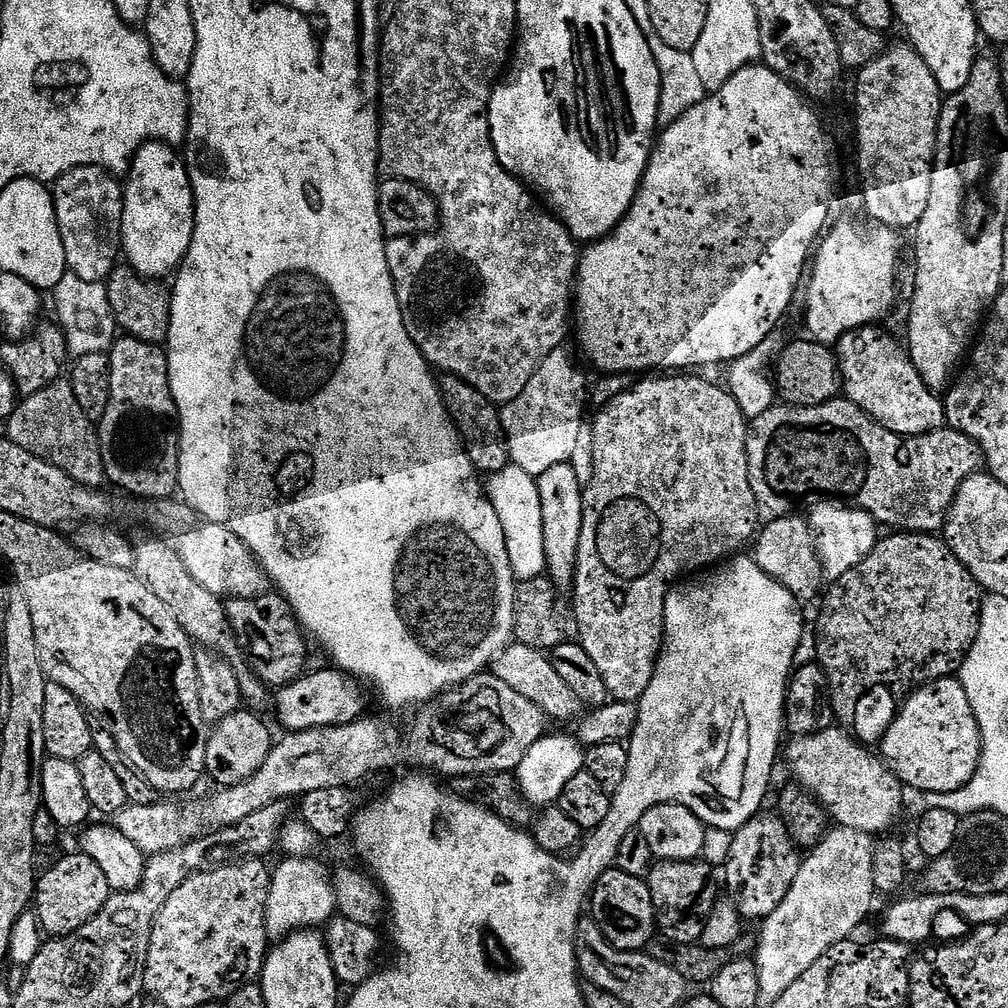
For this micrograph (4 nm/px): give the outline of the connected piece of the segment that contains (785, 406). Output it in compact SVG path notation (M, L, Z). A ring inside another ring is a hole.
M837 398L825 404L806 406L805 408L800 407L798 404L789 404L787 402L781 403L779 406L773 406L770 410L766 410L766 414L757 416L751 421L750 435L748 437L750 482L754 486L756 502L761 509L768 511L769 508L772 514L776 516L786 516L800 510L803 504L815 506L821 502L843 502L845 505L860 508L862 511L871 514L876 519L877 525L884 526L884 524L889 524L892 527L889 529L906 532L939 533L949 519L962 482L966 482L966 478L977 475L981 471L980 464L982 468L982 449L976 441L972 440L964 432L958 432L954 428L945 426L939 428L936 432L927 432L921 436L899 436L896 432L891 432L889 428L884 428L876 420L873 420L857 404L853 404L847 398Z

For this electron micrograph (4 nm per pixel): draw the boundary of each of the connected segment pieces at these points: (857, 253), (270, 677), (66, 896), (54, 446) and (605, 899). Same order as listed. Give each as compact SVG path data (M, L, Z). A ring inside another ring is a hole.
M867 219L838 220L819 241L807 281L807 335L829 346L847 332L875 325L879 316L891 310L896 300L896 267L900 264L901 233L897 229Z
M279 594L252 598L234 596L225 603L224 608L238 646L244 652L252 673L262 684L283 686L292 684L305 675L304 663L308 660L309 641L297 622L296 615L292 613L291 606L284 601L283 596Z
M83 854L64 856L45 876L43 873L37 879L34 913L41 929L49 937L63 938L71 932L77 932L82 926L86 926L86 922L105 911L109 907L108 896L112 895L110 882L106 882L106 874L102 874L102 866L98 866L94 858Z
M71 379L55 380L50 386L29 396L24 396L17 403L14 414L6 421L6 428L8 428L6 429L8 439L14 441L18 446L22 446L22 450L58 466L70 479L77 480L86 488L103 489L104 480L106 481L105 449L100 446L97 425L90 418L86 418L82 406L78 406L78 398L74 398Z
M610 867L594 886L590 897L590 916L602 930L612 947L620 952L639 952L647 949L652 935L657 935L656 911L650 898L650 890L643 879L624 873L618 867Z

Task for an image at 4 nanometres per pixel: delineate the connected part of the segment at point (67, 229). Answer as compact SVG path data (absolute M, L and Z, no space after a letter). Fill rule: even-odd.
M78 166L55 180L51 189L56 207L58 230L62 234L62 246L66 250L66 262L71 272L86 282L104 282L118 266L116 259L122 256L122 233L124 230L124 188L113 173L94 166Z

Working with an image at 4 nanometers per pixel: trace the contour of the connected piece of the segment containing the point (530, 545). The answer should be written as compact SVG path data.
M509 466L500 472L491 473L487 480L486 495L502 522L512 562L512 576L517 581L523 582L532 580L535 576L545 575L544 567L550 564L550 559L541 547L544 509L542 508L542 498L539 496L537 477L526 474L526 470L521 468Z

